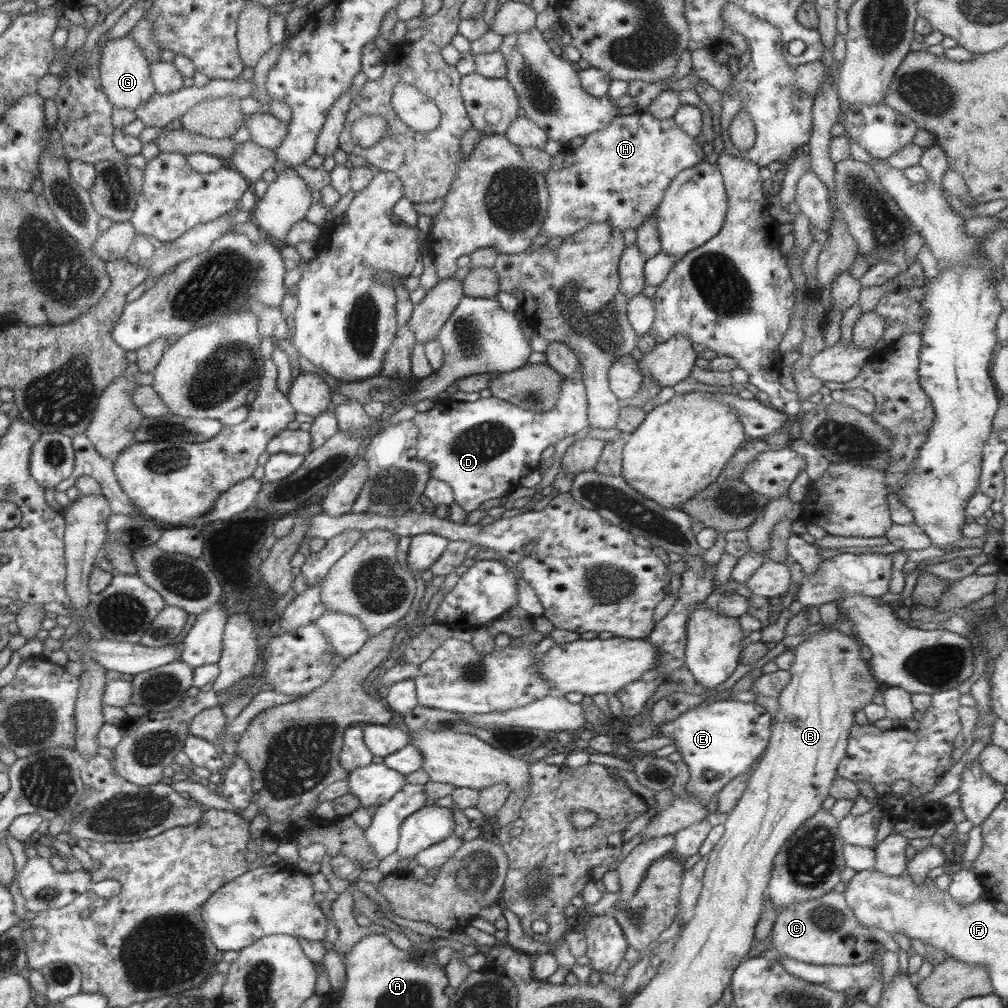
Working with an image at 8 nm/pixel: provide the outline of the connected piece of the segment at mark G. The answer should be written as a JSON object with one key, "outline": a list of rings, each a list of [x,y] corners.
{"outline":[[[130,33],[116,39],[106,39],[104,46],[99,47],[101,60],[99,60],[99,76],[102,91],[106,94],[113,108],[134,110],[151,98],[154,86],[150,77],[149,62],[143,56],[141,47]]]}

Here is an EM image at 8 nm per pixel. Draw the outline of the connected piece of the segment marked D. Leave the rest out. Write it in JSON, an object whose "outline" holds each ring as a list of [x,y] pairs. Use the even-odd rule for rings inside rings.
{"outline":[[[563,377],[561,392],[555,406],[547,412],[531,412],[491,396],[475,402],[455,402],[449,398],[437,399],[433,408],[413,413],[412,421],[418,428],[416,459],[428,466],[431,478],[446,482],[453,493],[453,502],[465,512],[478,509],[484,500],[506,496],[519,485],[519,478],[538,468],[541,451],[557,440],[588,428],[587,396],[582,379]]]}

